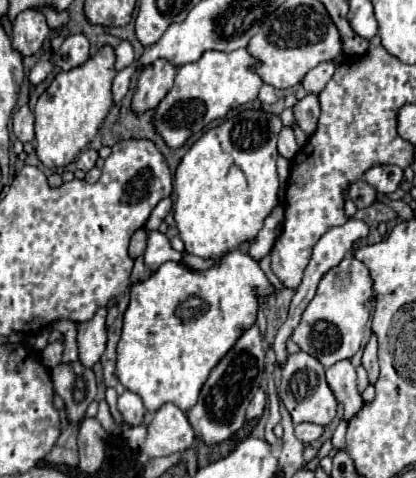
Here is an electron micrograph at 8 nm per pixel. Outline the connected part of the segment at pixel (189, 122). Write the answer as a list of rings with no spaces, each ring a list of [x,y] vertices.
[[[246,49],[232,53],[206,51],[196,63],[180,67],[174,87],[156,107],[156,129],[166,145],[174,149],[182,147],[190,135],[200,133],[210,121],[222,119],[230,109],[254,101],[264,85],[254,67],[258,67],[258,61]]]

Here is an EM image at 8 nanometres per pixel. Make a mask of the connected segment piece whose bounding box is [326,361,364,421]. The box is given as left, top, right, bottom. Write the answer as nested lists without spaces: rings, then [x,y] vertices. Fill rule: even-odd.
[[[338,361],[326,369],[326,381],[334,391],[336,399],[344,403],[344,419],[350,421],[364,405],[356,389],[356,369],[350,361]]]

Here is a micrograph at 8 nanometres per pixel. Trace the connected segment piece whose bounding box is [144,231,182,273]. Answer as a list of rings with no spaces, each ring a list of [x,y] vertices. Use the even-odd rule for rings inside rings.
[[[160,231],[148,233],[148,247],[144,253],[144,263],[150,273],[154,273],[166,261],[180,262],[180,259],[182,259],[182,252],[174,251],[170,247],[170,241],[166,239],[166,235],[162,235]]]

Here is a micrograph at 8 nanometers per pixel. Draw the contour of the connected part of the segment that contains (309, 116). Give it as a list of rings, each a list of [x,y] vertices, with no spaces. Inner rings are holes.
[[[306,95],[304,99],[300,99],[294,107],[294,119],[298,123],[298,127],[306,133],[312,135],[316,131],[316,123],[320,117],[320,105],[318,105],[318,97],[316,95]]]

